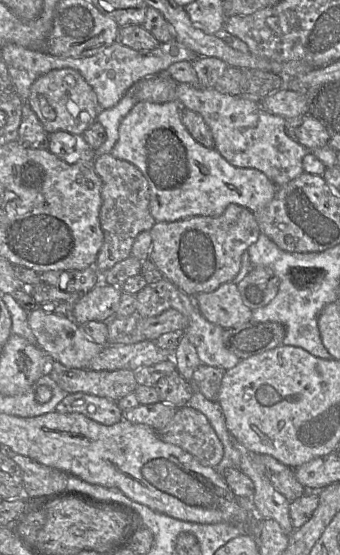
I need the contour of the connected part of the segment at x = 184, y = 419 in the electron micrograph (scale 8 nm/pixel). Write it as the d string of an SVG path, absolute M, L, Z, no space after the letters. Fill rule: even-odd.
M185 406L176 411L173 419L164 428L156 430L162 441L176 445L193 455L202 465L216 467L224 456L224 448L205 415Z

